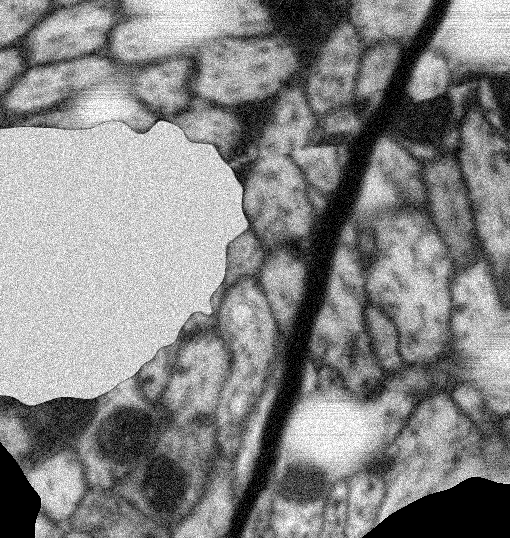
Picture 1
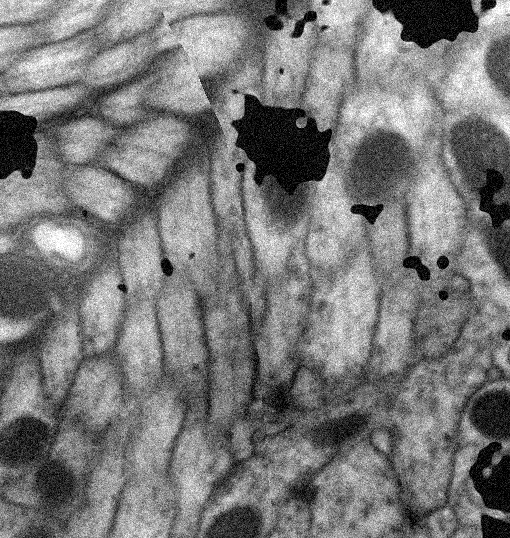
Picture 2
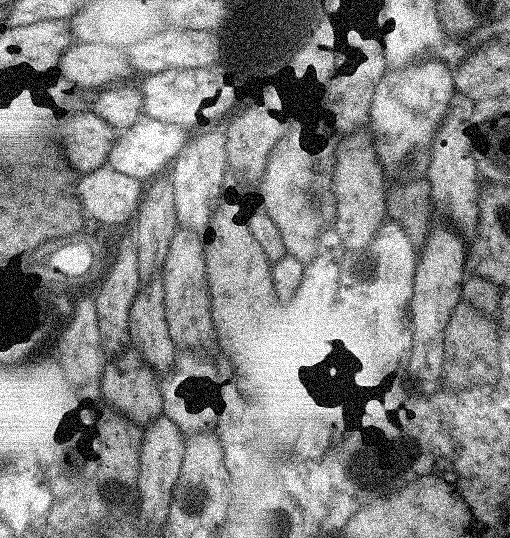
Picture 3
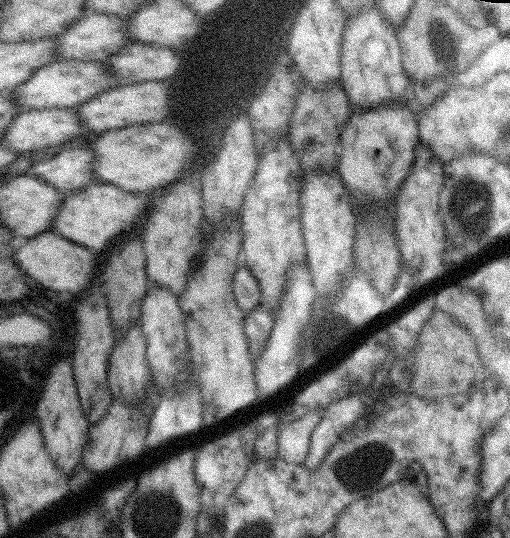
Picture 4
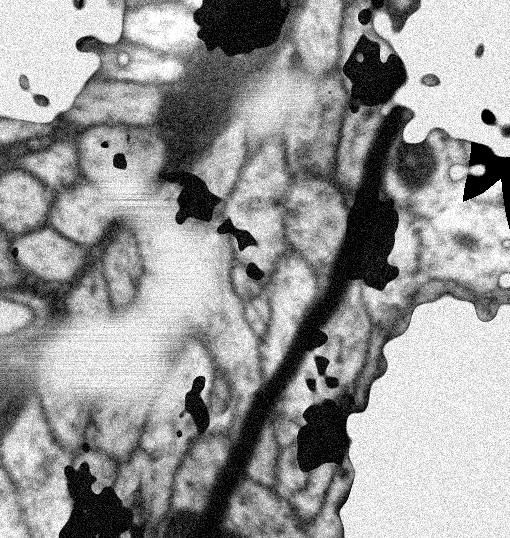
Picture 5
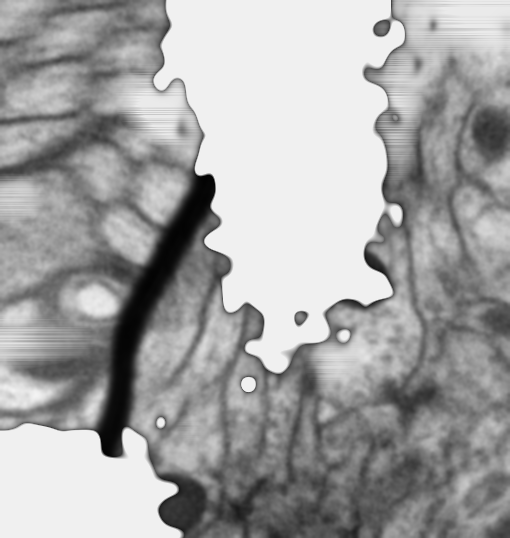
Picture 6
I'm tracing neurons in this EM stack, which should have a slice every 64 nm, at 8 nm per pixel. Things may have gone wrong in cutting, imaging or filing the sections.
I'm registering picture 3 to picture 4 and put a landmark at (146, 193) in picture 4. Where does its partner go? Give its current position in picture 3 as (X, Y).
(178, 128)

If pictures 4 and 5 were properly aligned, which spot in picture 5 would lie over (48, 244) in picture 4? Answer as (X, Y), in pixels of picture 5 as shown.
(52, 239)

